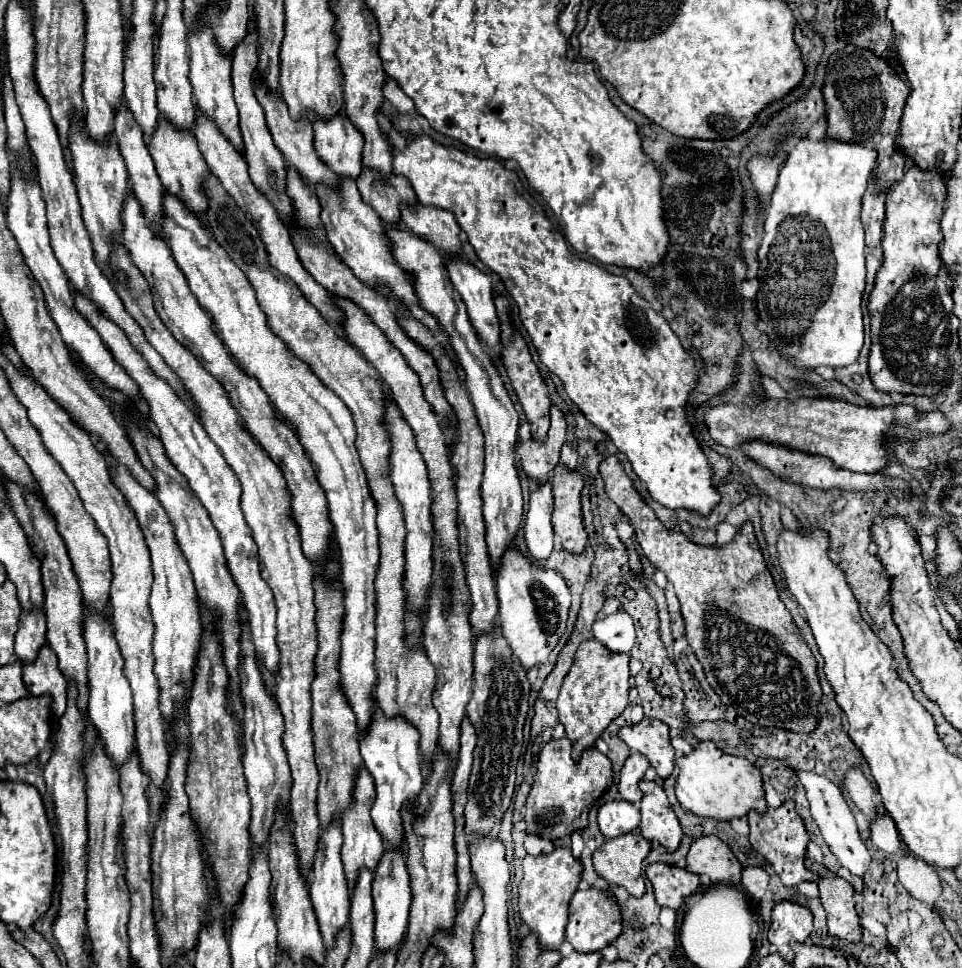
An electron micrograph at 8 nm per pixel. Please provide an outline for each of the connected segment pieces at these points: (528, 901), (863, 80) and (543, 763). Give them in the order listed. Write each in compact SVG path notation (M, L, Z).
M555 848L553 854L525 856L523 880L519 884L519 916L537 934L539 944L547 950L559 950L565 940L567 926L567 904L577 890L581 880L581 862L573 858L571 850Z
M847 46L833 56L829 56L825 66L825 88L823 98L827 106L827 134L841 138L845 142L857 142L877 150L875 176L881 182L881 190L887 190L893 182L903 178L905 154L897 150L897 134L903 116L905 98L909 96L909 86L891 64L871 50Z
M567 738L561 740L553 740L547 742L539 754L539 762L537 762L537 774L531 786L531 792L527 796L527 804L525 804L525 812L523 812L523 820L525 820L525 832L527 834L535 834L547 840L559 840L569 836L573 830L583 830L589 824L589 810L593 808L595 800L611 786L613 782L613 772L611 772L611 762L605 754L597 752L595 748L589 748L583 752L581 760L575 762L571 758L571 742Z

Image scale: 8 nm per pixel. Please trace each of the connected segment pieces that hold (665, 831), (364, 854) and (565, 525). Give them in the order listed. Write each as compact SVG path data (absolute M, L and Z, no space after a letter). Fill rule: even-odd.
M641 780L639 782L643 790L643 800L641 800L641 836L647 840L657 840L663 848L669 852L675 852L681 844L683 832L677 822L677 816L673 814L669 800L663 792L663 788L657 782Z
M365 768L361 772L361 778L357 780L357 790L353 790L353 796L357 798L357 806L353 806L353 810L349 810L349 814L345 814L345 818L341 820L343 838L345 838L341 856L343 856L343 866L345 866L345 876L347 876L349 888L355 888L361 868L369 868L371 872L375 872L377 862L381 860L381 854L385 852L383 838L381 838L381 834L377 834L371 814L369 814L369 810L373 806L373 798L375 798L375 786L373 786L373 778L369 778Z
M557 466L553 470L551 488L555 500L553 530L567 552L583 554L589 544L589 536L581 516L583 478L577 472L567 470L565 466Z

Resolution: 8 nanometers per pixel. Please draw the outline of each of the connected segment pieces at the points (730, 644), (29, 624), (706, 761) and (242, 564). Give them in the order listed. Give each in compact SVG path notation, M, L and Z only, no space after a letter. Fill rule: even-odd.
M605 456L599 472L605 480L607 496L631 518L643 554L673 584L685 620L687 642L721 702L733 706L753 724L811 732L819 718L815 706L821 698L815 672L817 662L789 610L779 600L751 522L745 522L727 544L701 546L691 542L683 532L661 524L635 490L617 456Z
M39 610L23 612L19 620L19 630L15 634L15 654L19 660L33 662L39 654L39 650L47 644L45 640L47 626L45 626L45 614Z
M705 740L699 742L691 754L677 760L677 766L679 776L675 782L675 794L685 810L697 816L727 822L733 818L747 816L749 810L755 810L759 814L767 812L761 772L747 758L725 754L711 740Z
M75 296L75 308L99 332L99 336L111 348L115 360L127 370L127 374L131 374L131 378L137 380L137 384L141 388L141 394L143 394L145 402L149 404L151 418L155 422L155 426L159 428L159 438L165 446L167 458L187 478L191 490L195 492L195 496L201 500L201 504L209 512L211 522L213 522L213 526L217 528L217 532L221 536L229 572L231 572L233 580L237 582L237 586L241 590L241 602L243 602L243 608L245 608L245 614L247 614L247 626L249 626L251 642L255 646L257 666L265 666L269 672L273 672L273 676L277 676L277 672L279 672L279 650L277 650L277 644L275 644L275 634L277 634L277 628L275 628L275 602L273 602L271 588L261 578L259 558L257 558L257 544L253 542L251 530L249 530L249 526L247 526L247 522L241 514L241 506L239 506L241 486L237 482L237 476L233 474L233 470L225 462L225 458L223 458L221 450L217 448L217 444L203 430L203 426L201 426L199 418L195 416L195 412L169 388L167 382L163 382L161 378L151 374L149 366L143 362L141 354L129 344L129 340L125 338L121 328L115 326L105 316L101 316L99 310L89 300L85 300L81 296Z

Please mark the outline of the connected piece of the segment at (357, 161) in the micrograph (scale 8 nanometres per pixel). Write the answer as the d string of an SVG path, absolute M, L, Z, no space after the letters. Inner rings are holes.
M335 116L329 122L315 120L313 130L315 130L317 156L337 176L357 180L363 172L361 132L347 118L341 118L341 116Z

